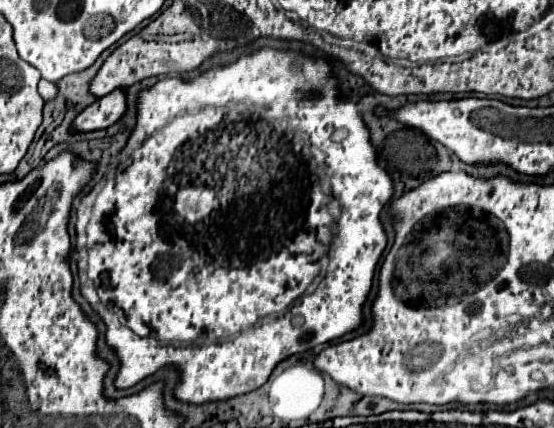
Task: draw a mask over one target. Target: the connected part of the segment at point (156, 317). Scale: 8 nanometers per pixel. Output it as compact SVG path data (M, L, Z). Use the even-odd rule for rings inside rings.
M259 49L259 51L257 51L257 53L253 53L253 55L245 55L245 57L239 57L239 61L237 61L237 63L233 63L233 65L231 65L231 67L227 67L227 69L213 69L213 71L211 71L211 73L205 73L205 75L201 75L201 77L197 77L197 79L195 79L195 81L191 81L191 83L183 83L183 81L181 81L181 79L163 79L163 81L159 81L159 83L157 83L157 85L153 85L153 87L151 87L151 89L149 89L149 91L141 91L141 93L139 93L139 103L137 103L137 111L139 111L139 115L137 115L137 127L135 127L135 131L132 131L132 132L131 132L131 135L130 135L130 137L129 137L129 139L128 139L128 142L127 142L127 147L125 147L125 149L123 149L123 150L122 150L122 152L121 152L121 154L120 154L120 156L119 156L119 164L118 164L118 166L117 166L117 168L123 168L123 169L119 169L119 171L117 171L117 175L115 175L115 177L113 177L113 183L111 183L111 185L105 185L105 187L103 187L103 189L101 189L101 193L99 193L99 195L97 195L97 199L95 199L95 198L96 198L96 194L97 194L97 193L95 193L95 195L94 195L94 188L93 188L93 189L92 189L92 190L91 190L91 191L90 191L90 192L89 192L89 193L88 193L88 194L87 194L87 197L85 197L85 199L83 199L83 201L81 201L81 205L79 205L79 209L77 209L77 222L76 222L76 235L77 235L77 239L78 239L78 240L77 240L77 243L76 243L76 245L75 245L75 248L74 248L74 250L75 250L75 252L76 252L76 253L77 253L77 254L78 254L78 255L79 255L79 258L78 258L78 261L77 261L77 266L78 266L78 269L79 269L79 277L80 277L80 287L81 287L81 292L82 292L82 295L83 295L83 297L84 297L84 298L85 298L85 299L86 299L86 300L87 300L87 301L88 301L88 302L89 302L89 303L90 303L90 305L93 305L93 307L95 307L95 309L97 309L97 311L99 311L99 315L101 315L101 319L103 319L103 321L105 321L105 323L107 323L107 343L109 343L109 345L111 345L111 347L113 347L113 349L115 349L115 351L117 351L117 355L119 355L119 359L121 359L121 369L119 369L119 375L117 375L117 385L119 385L119 387L131 387L131 385L135 385L135 383L139 383L139 379L143 379L143 377L147 377L147 375L153 375L153 373L155 373L155 371L157 371L157 369L159 369L159 367L163 367L163 365L177 365L177 367L179 367L179 369L181 369L181 373L183 373L183 379L181 379L181 385L179 385L179 387L177 387L177 389L175 389L175 397L177 397L177 399L181 399L181 401L187 401L187 403L207 403L207 401L221 401L221 399L227 399L227 397L235 397L235 395L241 395L241 393L247 393L247 391L253 391L253 389L257 389L257 387L261 387L261 385L263 385L263 383L265 383L265 381L267 381L267 379L269 379L269 375L271 375L271 371L273 371L273 367L275 367L275 365L277 365L277 363L279 363L279 361L283 361L283 359L287 359L287 357L289 357L289 355L295 355L295 353L303 353L303 351L309 351L309 349L313 349L313 347L315 347L315 345L319 345L319 343L327 343L327 341L333 341L333 339L339 339L339 337L343 337L343 335L345 335L345 333L349 333L349 331L353 331L353 329L355 329L355 327L359 327L359 325L361 325L361 321L363 321L363 317L361 317L361 305L363 305L363 301L365 301L365 299L367 299L367 293L369 293L369 289L371 289L371 283L373 283L373 273L375 273L375 265L377 265L377 261L379 261L379 257L381 257L381 253L383 253L383 249L385 249L385 245L387 245L387 235L385 235L385 231L383 231L383 227L381 227L381 221L379 221L379 213L381 213L381 209L383 209L383 207L385 207L385 203L387 203L387 201L389 201L389 199L391 199L391 195L393 195L393 183L391 183L391 177L389 177L389 175L387 175L387 173L385 173L385 169L381 169L381 167L379 167L379 165L377 165L377 157L375 157L375 149L373 149L373 145L371 145L371 143L369 143L369 131L367 131L367 129L365 129L365 123L363 123L363 121L361 121L361 119L359 119L359 113L357 113L357 105L355 105L355 103L351 103L351 101L345 101L345 99L341 99L341 95L339 95L339 91L337 91L337 81L335 81L335 79L333 79L333 75L331 75L331 67L329 67L329 63L327 63L327 59L309 59L309 57L301 57L301 55L295 55L295 53L289 53L289 51L275 51L275 49ZM311 89L315 89L315 91L317 91L317 93L319 93L319 95L317 95L317 97L315 97L315 99L305 99L305 95L307 95L307 93L309 93L309 91L311 91ZM310 141L311 141L311 143L313 143L313 145L315 145L315 147L319 147L319 149L321 149L321 151L323 151L323 153L325 153L325 171L327 171L327 175L329 175L329 181L331 181L331 189L329 189L329 193L331 193L331 197L335 197L335 199L337 199L337 201L339 201L339 203L341 203L341 215L339 215L339 219L337 219L337 221L335 221L335 233L333 233L333 237L331 237L331 243L329 243L329 233L331 233L331 231L329 231L329 225L331 225L331 223L333 223L333 219L331 219L331 217L327 217L327 209L325 209L325 203L327 203L327 199L325 199L325 201L323 201L323 191L321 191L321 189L319 189L319 185L313 185L313 177L311 177L311 173L309 173L309 169L307 169L307 165L305 165L305 157L307 157L307 151L303 151L303 149L305 149L305 147L303 147L303 146L304 146L304 145L306 145L306 144L308 144L308 143L309 143L309 144L311 144L311 143L310 143ZM241 181L243 181L243 183L247 183L247 181L249 181L249 183L253 183L253 189L247 189L247 191L245 191L245 189L235 189L235 183L241 183ZM213 197L217 197L217 201L213 201L213 209L209 209L209 217L201 217L201 219L199 219L199 217L193 217L193 215L203 215L203 209L205 209L205 205L209 205L209 203L207 203L207 201L211 201L211 199L213 199ZM87 235L89 235L89 241L91 241L91 247L89 247L89 277L91 277L91 279L93 279L93 281L95 281L95 285L97 285L97 291L96 291L96 287L95 287L95 285L94 285L94 283L93 283L93 281L91 281L91 280L87 280L87 268L88 268L88 264L87 264L87 256L88 256L88 247L87 247ZM327 247L329 247L329 251L327 251L327 257L329 257L329 265L327 265L327 275L325 275L325 277L323 277L323 279L321 279L321 281L319 281L319 283L317 283L317 287L315 287L315 291L313 291L313 293L311 293L311 295L307 295L307 293L305 293L305 289L307 289L307 287L309 287L309 283L311 283L311 281L313 281L313 277L317 277L317 273L319 273L319 269L317 269L317 267L315 267L315 269L313 269L313 261L315 261L315 259L319 259L319 257L321 257L321 255L325 255L325 249L327 249ZM117 311L123 311L123 313L125 313L125 325L123 325L123 323L119 323L119 317L117 317ZM267 315L273 315L273 323L255 323L255 321L259 321L259 319L263 319L263 317L267 317ZM159 339L165 339L165 341L171 341L171 343L173 343L173 341L181 341L181 343L197 343L197 341L199 341L199 343L213 343L213 345L171 345L171 343L165 343L165 341L163 341L163 343L161 343L161 341L159 341Z

